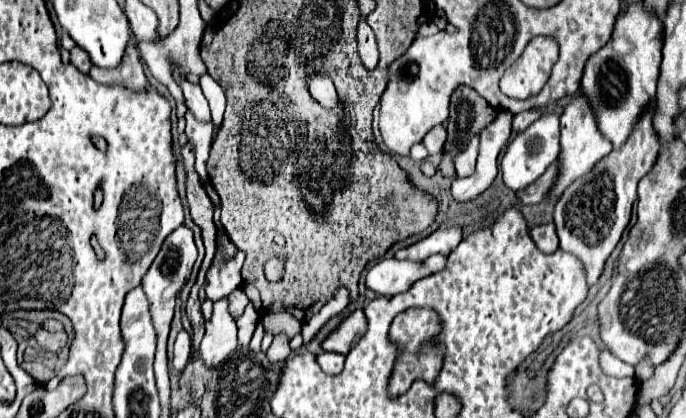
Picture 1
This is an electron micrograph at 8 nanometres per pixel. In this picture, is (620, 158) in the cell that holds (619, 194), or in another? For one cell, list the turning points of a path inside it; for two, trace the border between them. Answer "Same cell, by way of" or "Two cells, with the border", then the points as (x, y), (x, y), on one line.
Same cell, by way of (620, 176)

